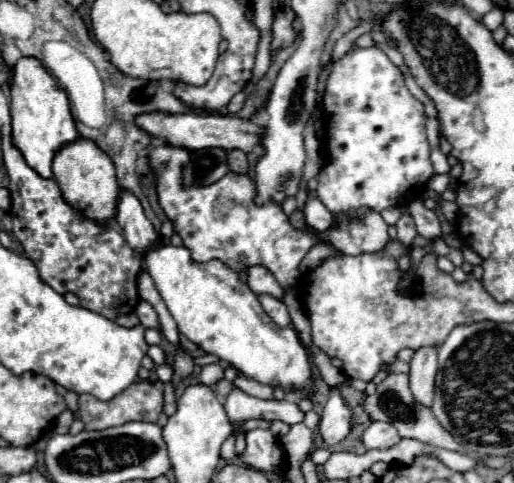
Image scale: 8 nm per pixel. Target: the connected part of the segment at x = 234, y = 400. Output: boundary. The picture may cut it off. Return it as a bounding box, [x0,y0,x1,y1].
[224,388,304,428]

